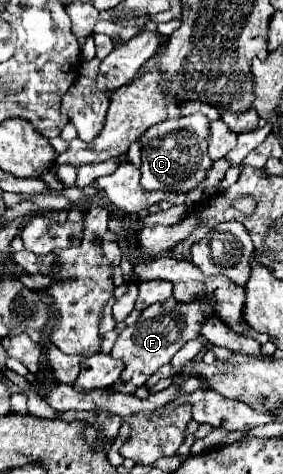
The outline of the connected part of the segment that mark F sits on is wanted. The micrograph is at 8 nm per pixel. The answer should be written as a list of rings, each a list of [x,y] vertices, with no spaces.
[[[167,298],[163,304],[153,304],[145,308],[139,320],[133,326],[127,326],[115,340],[111,354],[115,358],[125,360],[125,370],[121,378],[113,384],[119,392],[133,392],[135,388],[143,386],[157,368],[171,362],[171,358],[181,350],[181,346],[197,336],[201,336],[201,322],[207,322],[213,314],[213,298],[199,298],[197,302],[177,302],[175,298]]]

